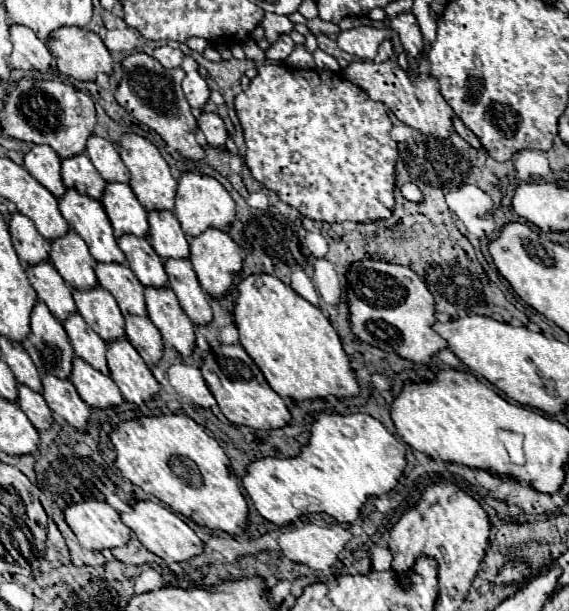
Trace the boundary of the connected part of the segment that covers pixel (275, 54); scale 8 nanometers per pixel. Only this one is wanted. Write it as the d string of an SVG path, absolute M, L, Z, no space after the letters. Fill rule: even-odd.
M285 34L285 40L281 40L281 38L277 38L277 42L275 44L271 44L271 48L267 50L267 58L269 60L275 60L275 62L279 62L279 60L285 60L291 52L293 52L293 48L295 48L295 42Z

